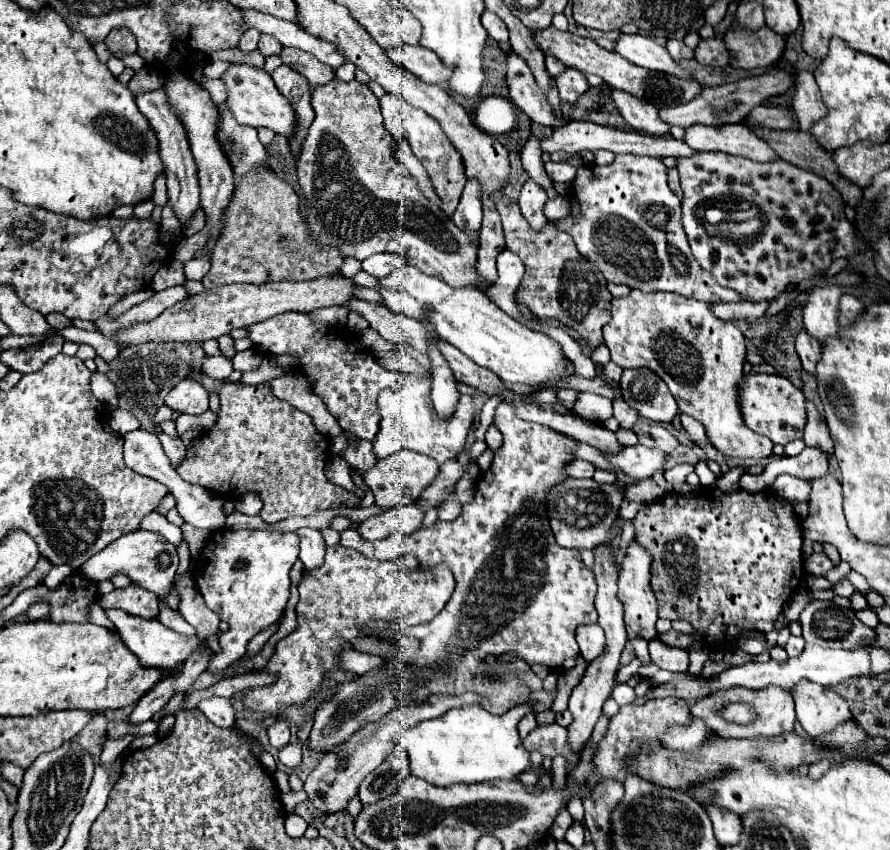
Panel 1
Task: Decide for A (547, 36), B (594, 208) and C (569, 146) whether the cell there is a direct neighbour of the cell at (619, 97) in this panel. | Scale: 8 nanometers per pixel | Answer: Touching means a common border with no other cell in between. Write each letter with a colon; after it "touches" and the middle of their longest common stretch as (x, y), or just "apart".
A: touches (637, 97)
B: apart
C: touches (649, 134)

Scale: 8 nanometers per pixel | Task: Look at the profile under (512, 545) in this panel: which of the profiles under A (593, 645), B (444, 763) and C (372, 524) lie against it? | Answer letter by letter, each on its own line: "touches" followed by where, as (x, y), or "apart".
A: touches (575, 635)
B: touches (494, 714)
C: touches (385, 536)

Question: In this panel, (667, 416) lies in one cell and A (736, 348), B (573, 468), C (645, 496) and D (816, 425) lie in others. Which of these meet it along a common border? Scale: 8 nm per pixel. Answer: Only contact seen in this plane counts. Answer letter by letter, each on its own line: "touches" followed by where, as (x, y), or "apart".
A: touches (660, 378)
B: apart
C: apart
D: apart

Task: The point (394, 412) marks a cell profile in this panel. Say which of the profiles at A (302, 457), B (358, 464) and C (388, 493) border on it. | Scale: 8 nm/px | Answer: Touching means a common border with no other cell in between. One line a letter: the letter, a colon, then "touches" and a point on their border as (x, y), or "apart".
A: apart
B: touches (372, 451)
C: touches (412, 450)

